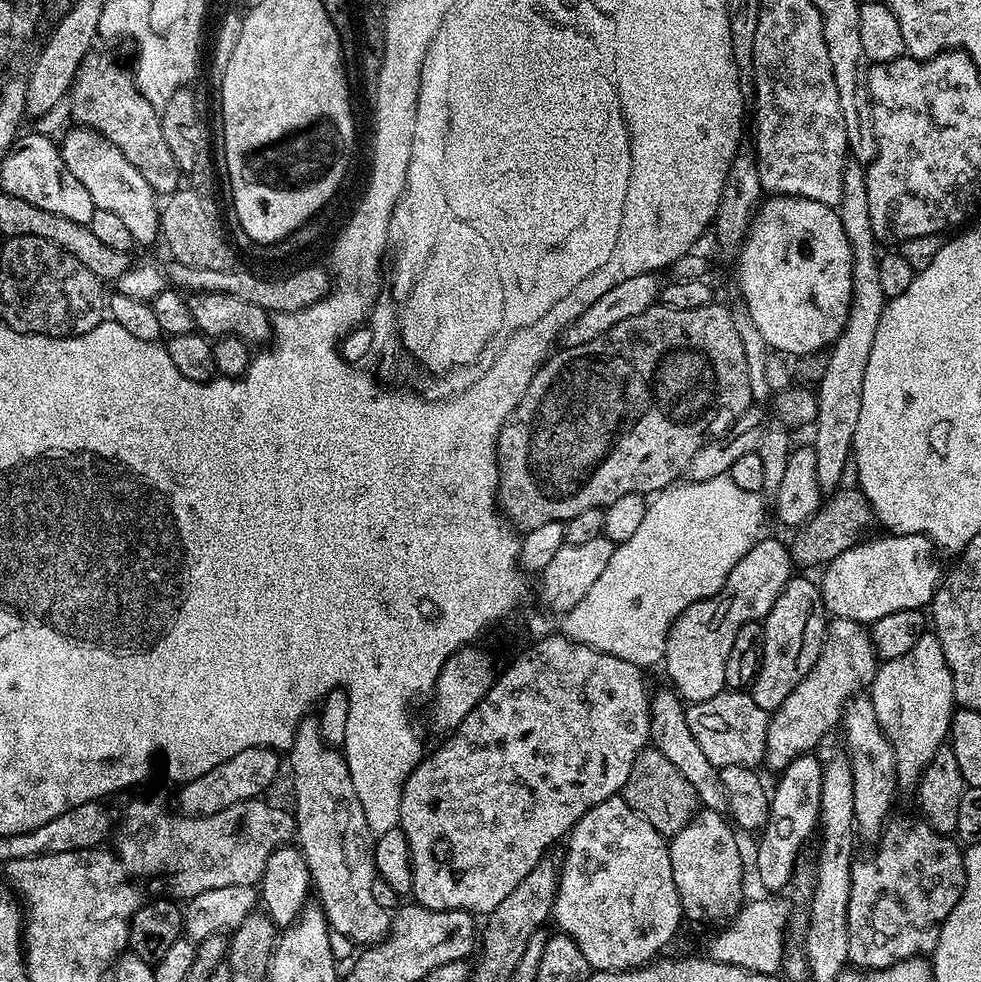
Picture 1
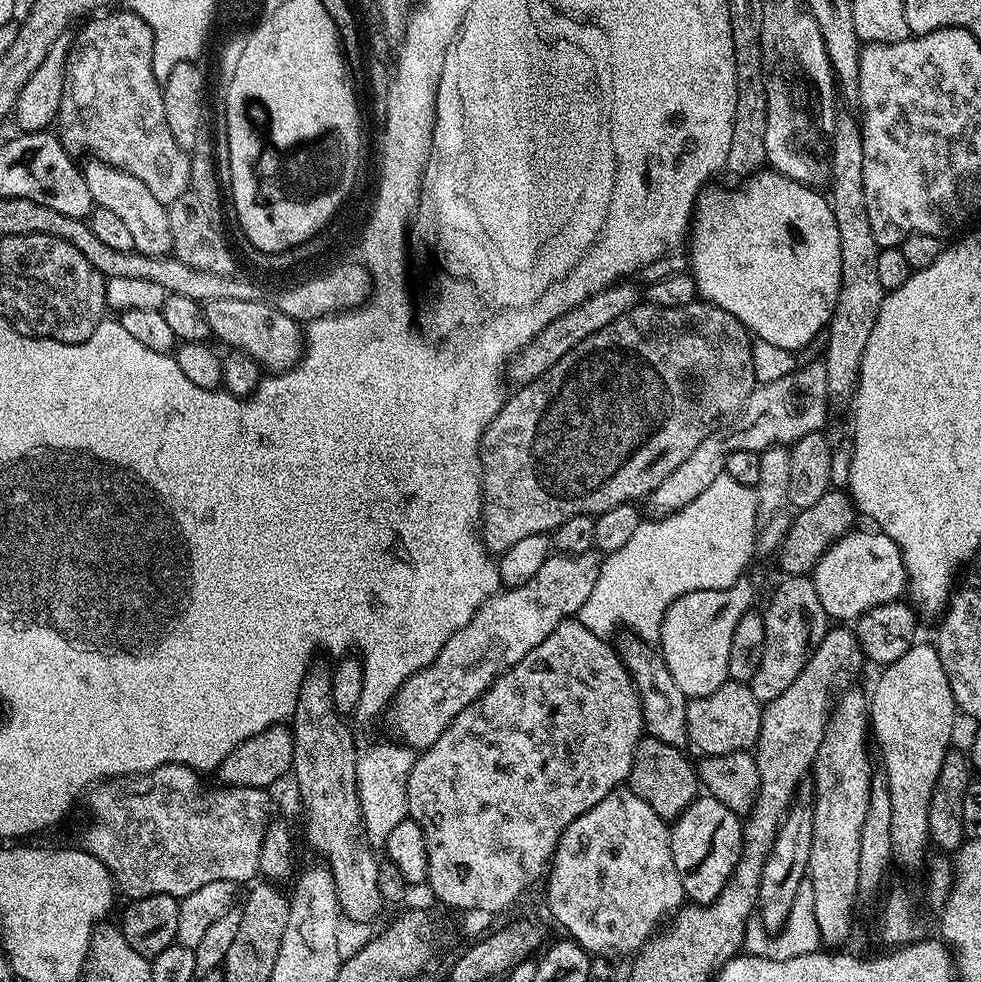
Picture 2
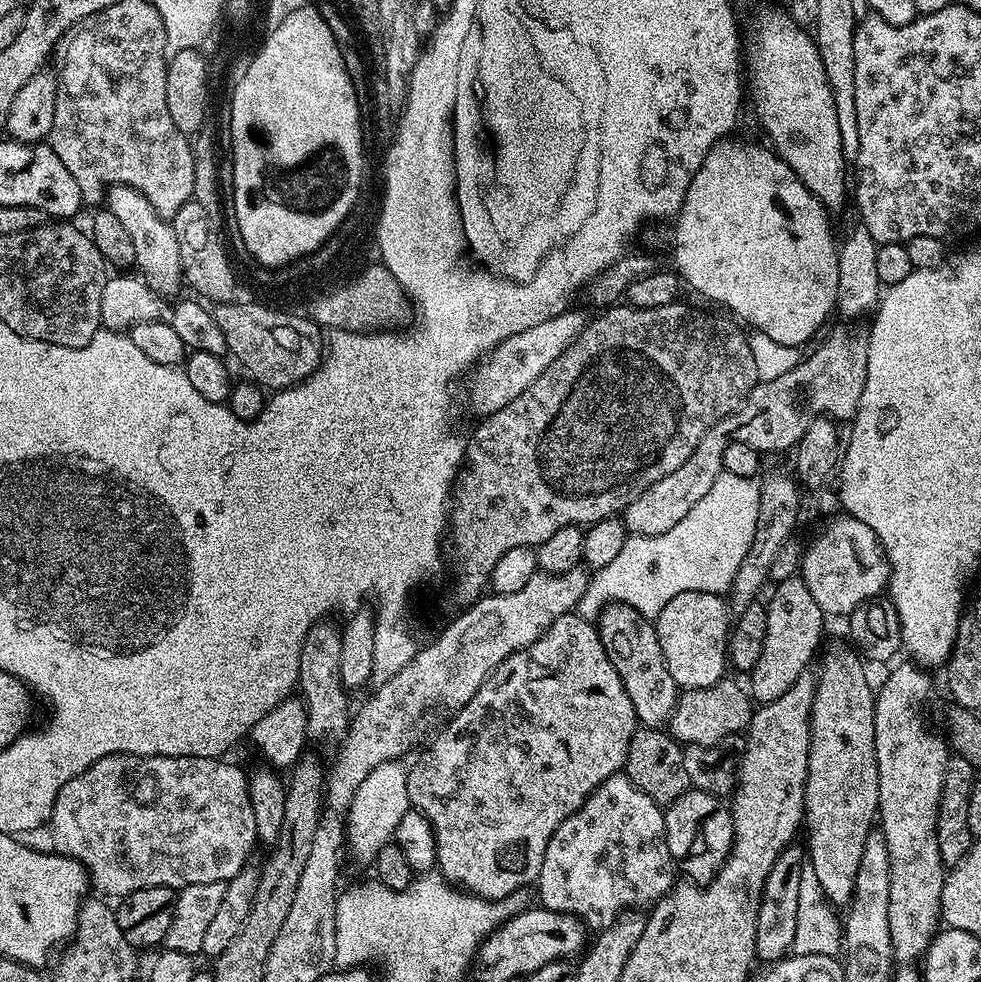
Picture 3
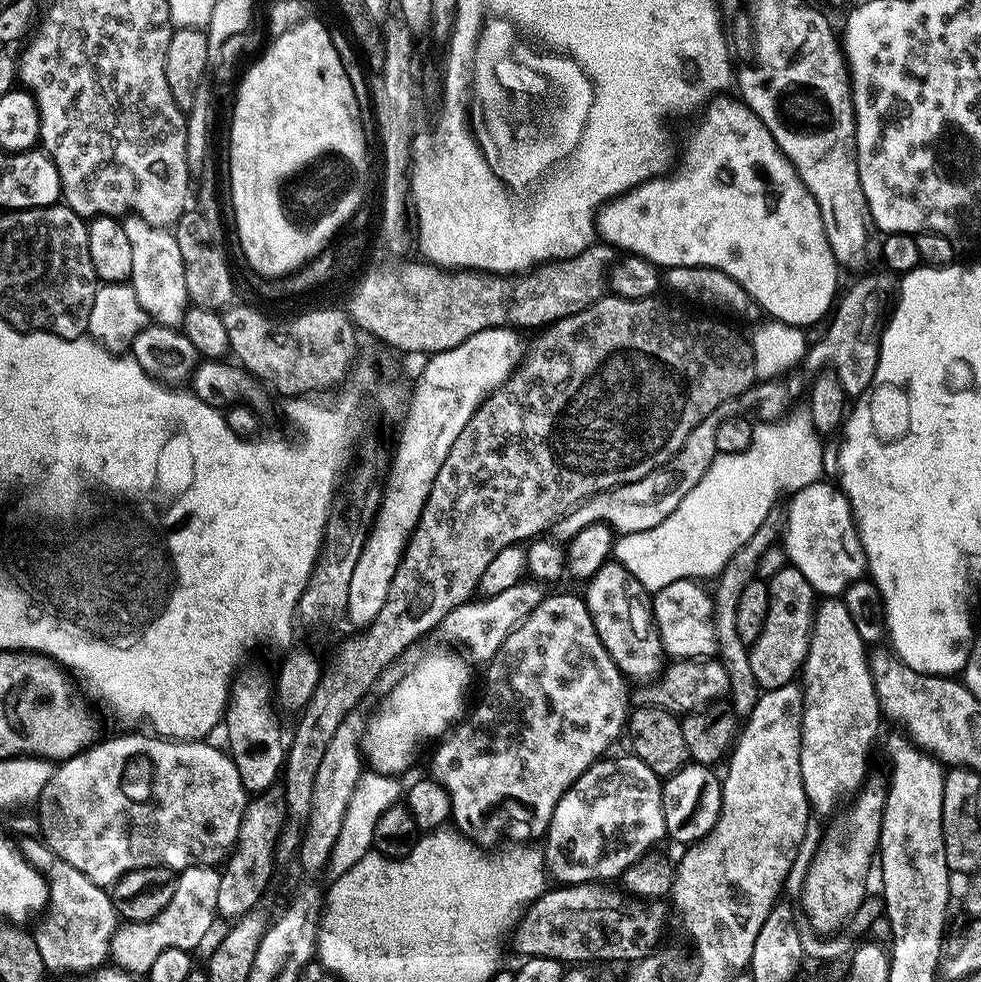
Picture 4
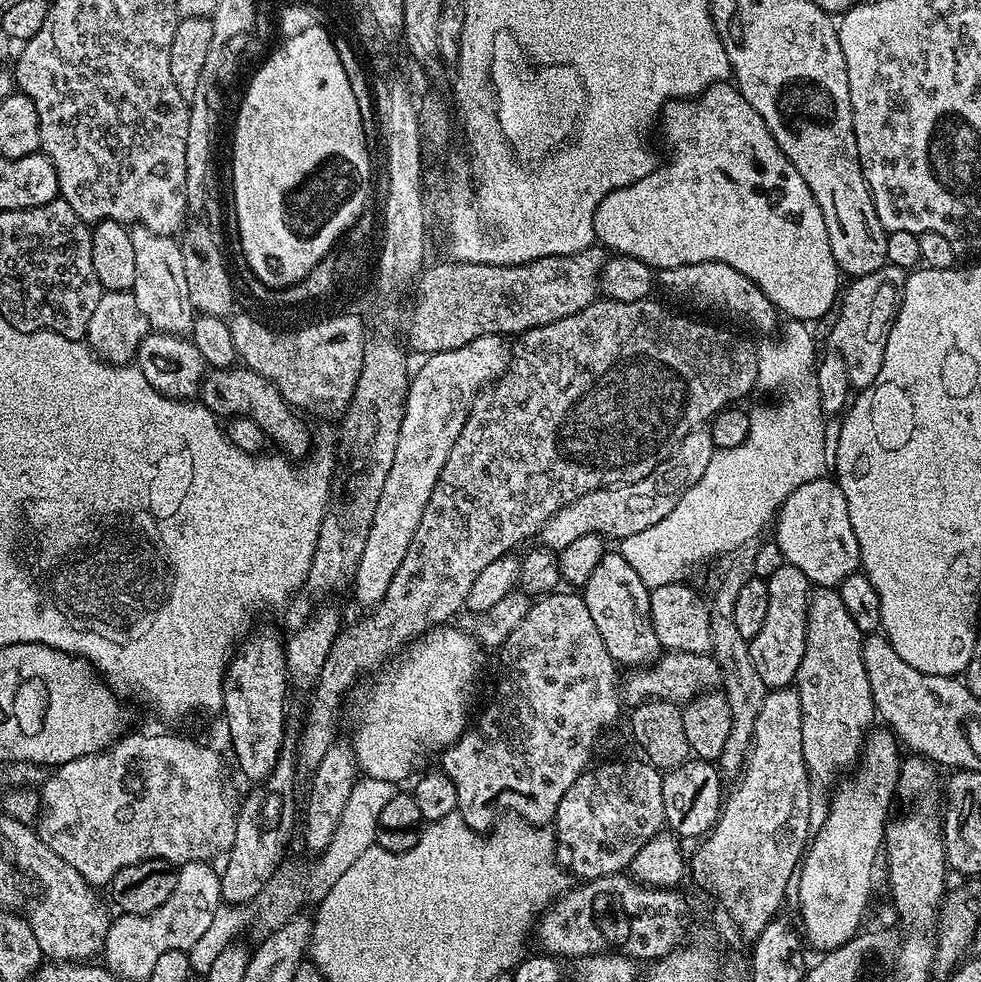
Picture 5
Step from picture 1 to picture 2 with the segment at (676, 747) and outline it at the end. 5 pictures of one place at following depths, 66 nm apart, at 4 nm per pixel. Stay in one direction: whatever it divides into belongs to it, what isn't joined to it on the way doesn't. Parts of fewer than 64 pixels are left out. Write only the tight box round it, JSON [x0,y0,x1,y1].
[614,634,689,745]

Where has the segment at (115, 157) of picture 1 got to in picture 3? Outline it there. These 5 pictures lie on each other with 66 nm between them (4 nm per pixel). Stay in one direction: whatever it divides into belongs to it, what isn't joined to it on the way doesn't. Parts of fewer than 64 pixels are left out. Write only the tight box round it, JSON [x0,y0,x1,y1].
[106,184,182,298]

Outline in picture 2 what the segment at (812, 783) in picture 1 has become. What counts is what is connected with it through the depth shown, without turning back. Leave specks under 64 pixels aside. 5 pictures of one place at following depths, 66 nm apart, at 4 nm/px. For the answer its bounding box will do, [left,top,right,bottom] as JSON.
[758,786,814,932]

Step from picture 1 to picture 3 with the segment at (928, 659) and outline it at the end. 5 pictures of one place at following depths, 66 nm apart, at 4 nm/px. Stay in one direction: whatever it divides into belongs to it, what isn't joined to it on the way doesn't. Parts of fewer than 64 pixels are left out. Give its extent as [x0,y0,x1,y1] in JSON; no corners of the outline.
[874,663,950,964]

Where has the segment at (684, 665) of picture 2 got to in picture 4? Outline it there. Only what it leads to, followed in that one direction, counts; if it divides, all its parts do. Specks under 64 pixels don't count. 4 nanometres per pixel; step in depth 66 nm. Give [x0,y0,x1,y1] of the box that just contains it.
[650,580,717,662]

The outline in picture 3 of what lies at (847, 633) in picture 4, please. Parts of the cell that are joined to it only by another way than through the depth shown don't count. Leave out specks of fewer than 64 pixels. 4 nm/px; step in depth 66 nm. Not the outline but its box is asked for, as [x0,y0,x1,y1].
[804,644,880,906]

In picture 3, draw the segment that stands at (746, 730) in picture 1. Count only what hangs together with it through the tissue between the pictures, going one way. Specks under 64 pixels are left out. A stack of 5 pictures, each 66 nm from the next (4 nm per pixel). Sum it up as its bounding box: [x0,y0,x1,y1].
[670,678,754,748]

